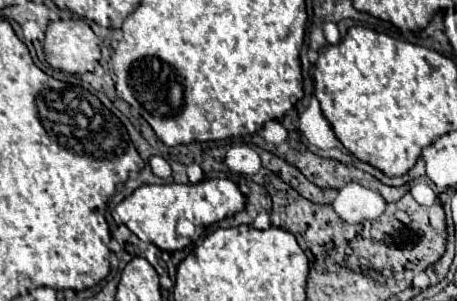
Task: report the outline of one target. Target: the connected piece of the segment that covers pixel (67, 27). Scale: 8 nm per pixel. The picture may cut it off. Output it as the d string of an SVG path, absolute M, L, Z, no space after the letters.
M58 19L46 27L44 55L50 67L66 73L88 73L100 61L96 33L82 19Z

